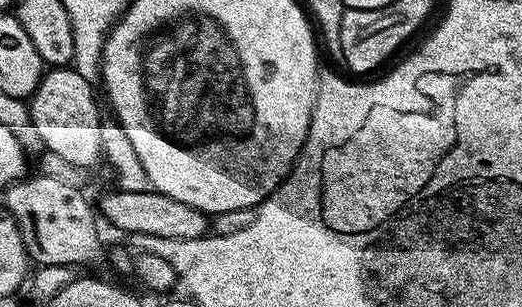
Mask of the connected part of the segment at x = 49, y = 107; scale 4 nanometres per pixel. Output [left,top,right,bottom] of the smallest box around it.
[28,65,103,167]

